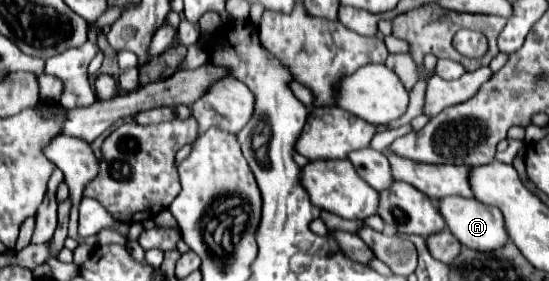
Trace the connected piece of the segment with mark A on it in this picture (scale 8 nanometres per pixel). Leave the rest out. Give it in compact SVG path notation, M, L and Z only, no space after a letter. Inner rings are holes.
M448 196L440 202L438 206L440 214L446 220L446 226L450 228L450 232L462 242L462 246L472 248L472 250L480 250L480 252L490 252L490 250L498 250L500 246L504 246L504 242L508 242L508 230L504 226L504 216L498 208L492 208L488 204L478 202L476 198L460 198L460 196Z

